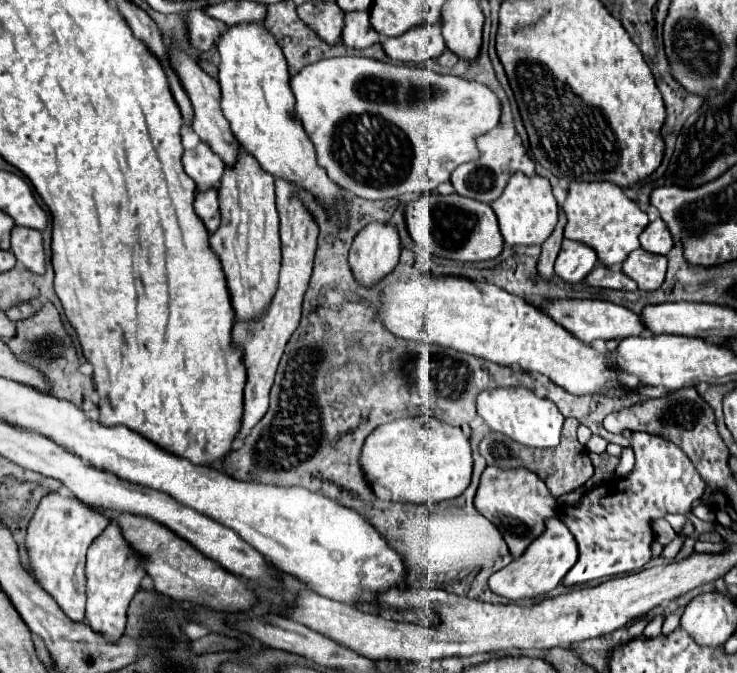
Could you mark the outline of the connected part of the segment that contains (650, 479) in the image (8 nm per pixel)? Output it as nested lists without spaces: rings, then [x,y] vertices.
[[[634,433],[630,445],[634,447],[636,465],[626,479],[598,485],[586,491],[574,505],[564,505],[558,511],[558,519],[570,529],[580,549],[576,565],[562,579],[566,587],[642,569],[652,559],[652,517],[688,513],[692,503],[704,493],[702,477],[688,455],[674,443],[658,435]]]

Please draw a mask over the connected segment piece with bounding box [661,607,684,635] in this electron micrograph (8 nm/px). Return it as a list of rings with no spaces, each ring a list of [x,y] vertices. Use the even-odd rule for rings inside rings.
[[[681,607],[672,614],[670,614],[669,616],[667,616],[663,623],[661,634],[668,635],[672,631],[674,631],[674,629],[676,629],[676,627],[680,625],[680,619],[683,612],[684,607]]]

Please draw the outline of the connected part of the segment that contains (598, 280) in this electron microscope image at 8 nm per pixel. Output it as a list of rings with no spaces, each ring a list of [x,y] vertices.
[[[600,263],[588,273],[586,283],[592,287],[604,287],[604,289],[622,289],[622,291],[638,289],[636,281],[632,281],[628,275],[624,275],[624,271],[620,267],[604,267]]]

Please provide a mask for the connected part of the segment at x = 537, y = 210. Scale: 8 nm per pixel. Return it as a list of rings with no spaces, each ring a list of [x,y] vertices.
[[[514,173],[502,197],[490,205],[498,217],[500,233],[506,245],[542,245],[558,221],[558,207],[552,195],[552,187],[548,179],[540,175],[528,177],[524,173]]]

